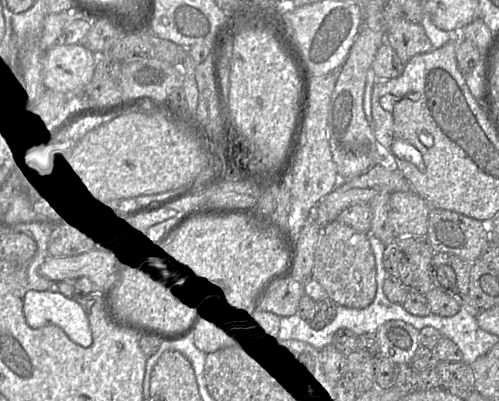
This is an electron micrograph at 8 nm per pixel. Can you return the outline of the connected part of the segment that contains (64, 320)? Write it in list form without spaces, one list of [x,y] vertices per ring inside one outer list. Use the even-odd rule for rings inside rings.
[[[29,291],[24,298],[24,316],[31,328],[60,327],[66,336],[84,348],[92,344],[88,317],[82,307],[61,293]]]

